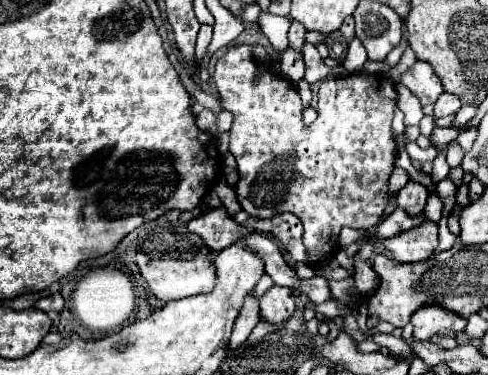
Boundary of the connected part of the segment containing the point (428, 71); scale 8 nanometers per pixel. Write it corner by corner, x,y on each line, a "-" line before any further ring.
415,62
407,72
401,74
399,82
409,88
419,98
419,102
425,104
433,104
439,94
443,94
439,76
435,76
433,68
425,62

